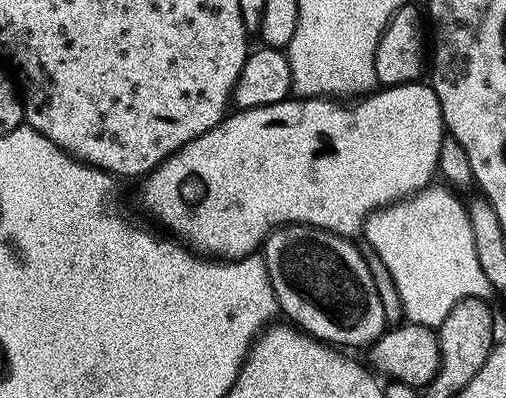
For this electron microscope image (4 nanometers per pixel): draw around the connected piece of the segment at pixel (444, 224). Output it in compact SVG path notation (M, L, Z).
M429 184L424 189L412 195L411 198L404 198L400 202L393 202L392 205L384 207L383 210L373 210L372 215L368 217L368 221L364 223L362 231L363 237L368 237L370 245L376 249L375 257L390 272L390 276L394 280L394 288L398 288L398 296L402 296L402 308L404 309L404 317L409 323L418 325L426 325L428 327L438 328L442 324L442 320L446 320L446 316L450 316L450 308L454 308L456 304L467 298L487 299L490 294L490 287L482 267L478 262L478 255L475 251L474 235L471 231L471 220L469 218L469 207L459 202L454 195L443 185Z

